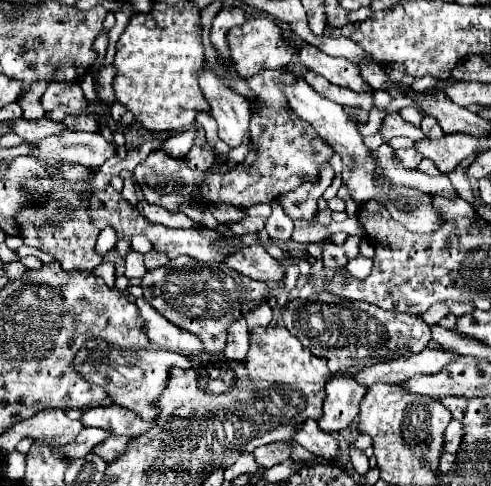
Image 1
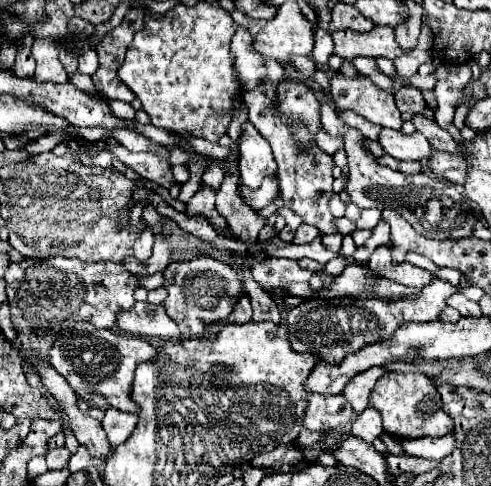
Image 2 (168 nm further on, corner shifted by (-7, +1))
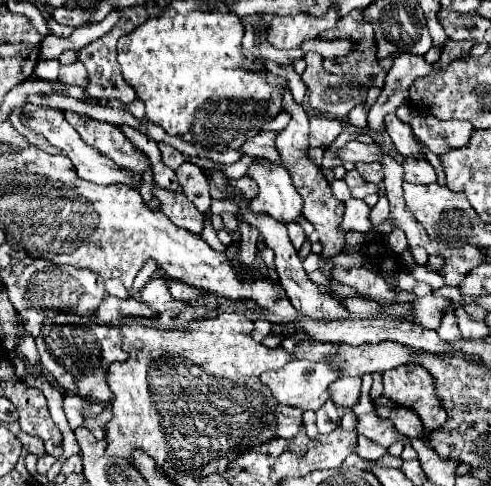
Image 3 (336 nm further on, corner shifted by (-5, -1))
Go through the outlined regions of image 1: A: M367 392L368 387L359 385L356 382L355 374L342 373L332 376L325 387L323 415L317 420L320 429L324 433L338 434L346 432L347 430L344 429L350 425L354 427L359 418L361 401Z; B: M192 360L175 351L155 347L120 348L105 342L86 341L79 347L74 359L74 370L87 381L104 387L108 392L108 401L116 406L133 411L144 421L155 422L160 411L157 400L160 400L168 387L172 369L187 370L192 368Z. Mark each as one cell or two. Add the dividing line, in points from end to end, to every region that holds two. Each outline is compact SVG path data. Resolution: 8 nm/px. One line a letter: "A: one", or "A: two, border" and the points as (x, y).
A: one
B: one

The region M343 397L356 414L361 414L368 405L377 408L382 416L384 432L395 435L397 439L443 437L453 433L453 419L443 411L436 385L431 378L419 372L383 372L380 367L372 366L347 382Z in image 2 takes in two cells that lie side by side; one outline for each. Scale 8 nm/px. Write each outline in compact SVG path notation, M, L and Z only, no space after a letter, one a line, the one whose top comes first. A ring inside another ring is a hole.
M372 366L351 378L347 385L344 386L343 397L347 399L351 409L355 410L356 414L361 414L370 405L371 391L382 373L380 367Z
M383 372L370 394L370 406L377 408L382 416L384 432L395 435L397 439L422 438L423 436L443 437L453 433L453 419L443 411L443 404L431 378L419 372Z

